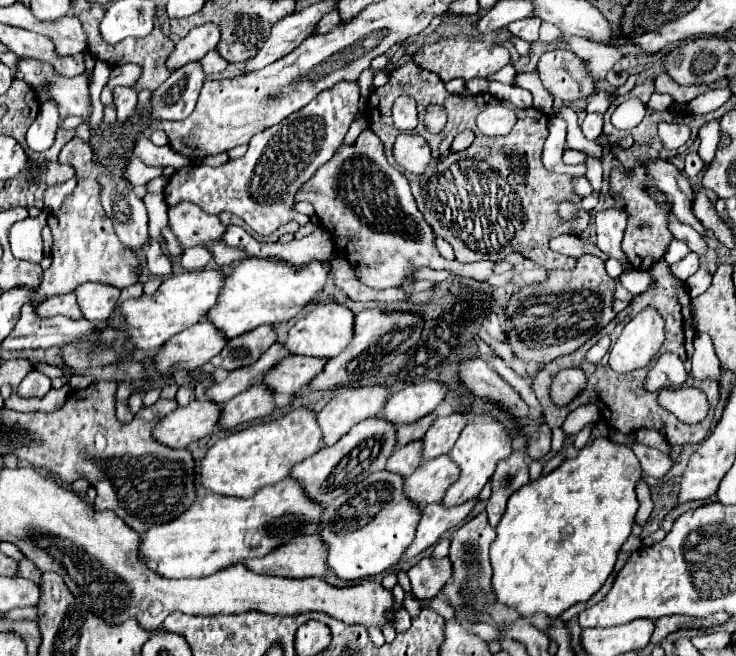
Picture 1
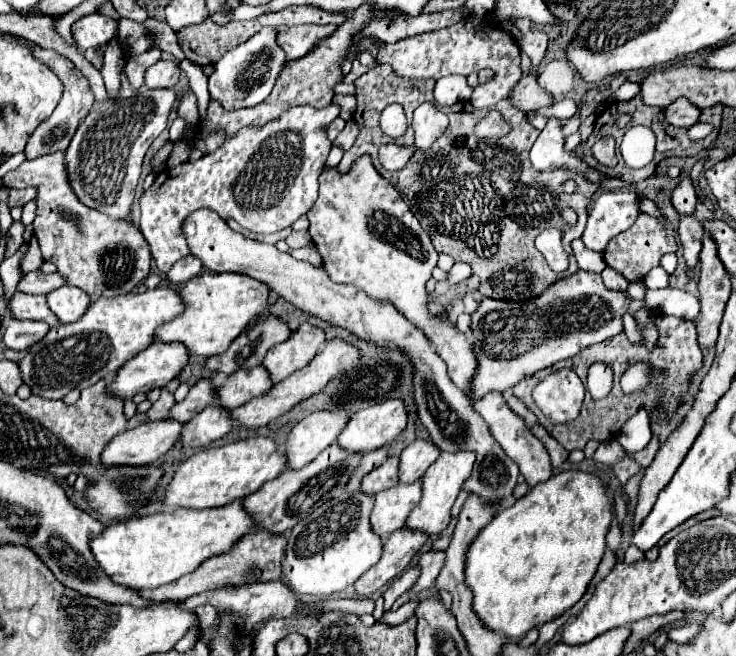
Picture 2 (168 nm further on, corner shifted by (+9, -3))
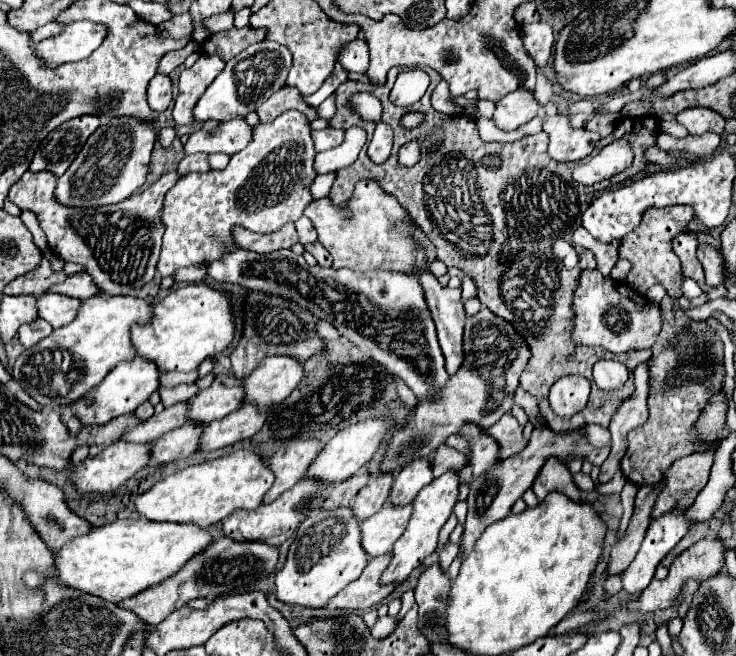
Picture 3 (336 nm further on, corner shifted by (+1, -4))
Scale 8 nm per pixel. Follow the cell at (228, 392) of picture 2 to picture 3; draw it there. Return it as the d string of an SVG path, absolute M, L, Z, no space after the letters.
M219 374L209 388L199 390L195 398L189 400L189 420L201 424L219 420L237 410L243 404L243 398L243 380L231 374Z

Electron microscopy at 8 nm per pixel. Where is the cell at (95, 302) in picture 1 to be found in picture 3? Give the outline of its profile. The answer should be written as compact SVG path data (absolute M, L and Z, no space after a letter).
M45 292L39 296L39 316L45 318L49 324L53 324L53 328L71 324L79 308L81 308L81 300L71 296L63 296L55 292Z

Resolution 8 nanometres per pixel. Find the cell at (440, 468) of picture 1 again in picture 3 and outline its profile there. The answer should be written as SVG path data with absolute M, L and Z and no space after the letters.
M385 504L377 514L363 522L363 548L367 548L369 556L381 556L393 550L391 546L407 528L411 508L411 504Z

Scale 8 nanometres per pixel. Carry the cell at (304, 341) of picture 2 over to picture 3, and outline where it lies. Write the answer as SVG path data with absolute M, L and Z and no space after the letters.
M267 356L243 380L245 402L257 404L259 408L279 404L301 382L303 374L303 364L295 356Z

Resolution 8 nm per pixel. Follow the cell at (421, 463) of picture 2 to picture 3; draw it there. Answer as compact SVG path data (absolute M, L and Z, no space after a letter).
M429 456L413 460L395 476L395 484L391 488L389 502L395 506L405 506L413 502L419 490L427 486L431 480L433 480L433 466L429 462Z

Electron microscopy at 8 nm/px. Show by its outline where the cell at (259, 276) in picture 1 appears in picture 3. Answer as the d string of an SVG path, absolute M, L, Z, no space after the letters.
M205 282L181 286L155 304L155 320L147 326L135 326L131 330L131 338L137 348L137 356L153 360L163 372L191 372L203 360L215 358L233 344L233 296L227 290L211 288Z

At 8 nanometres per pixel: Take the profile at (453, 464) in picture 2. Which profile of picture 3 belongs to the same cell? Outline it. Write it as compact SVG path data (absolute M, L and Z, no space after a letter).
M447 470L445 474L441 474L439 478L435 478L431 484L427 484L417 498L413 500L413 514L409 520L407 530L403 532L403 536L395 542L393 546L393 560L389 564L389 568L383 574L383 582L403 582L413 568L417 568L437 546L437 538L439 538L439 530L443 528L443 524L449 520L453 506L457 502L459 496L459 472L457 470Z

